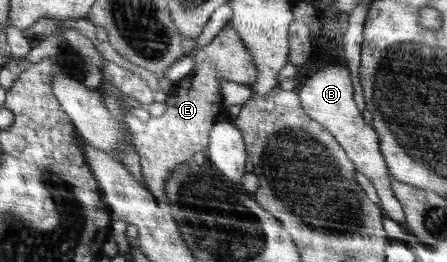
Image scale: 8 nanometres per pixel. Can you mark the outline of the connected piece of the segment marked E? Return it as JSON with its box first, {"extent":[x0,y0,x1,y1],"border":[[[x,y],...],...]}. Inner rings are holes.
{"extent":[125,21,258,203],"border":[[[229,21],[209,44],[196,48],[190,55],[195,59],[193,72],[173,83],[173,89],[165,101],[167,111],[162,116],[151,116],[148,122],[141,122],[130,113],[125,117],[125,123],[133,136],[133,148],[140,156],[141,173],[146,186],[162,203],[166,198],[165,183],[171,171],[182,163],[189,162],[195,152],[206,152],[213,124],[225,107],[221,83],[231,81],[251,86],[258,75],[251,53],[248,53],[248,48],[245,48]]]}

